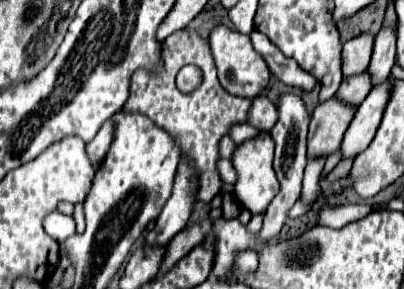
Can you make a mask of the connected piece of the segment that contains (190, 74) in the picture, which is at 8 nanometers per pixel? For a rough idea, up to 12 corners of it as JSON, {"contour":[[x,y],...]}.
{"contour":[[185,65],[177,75],[177,89],[189,93],[199,87],[201,71]]}

